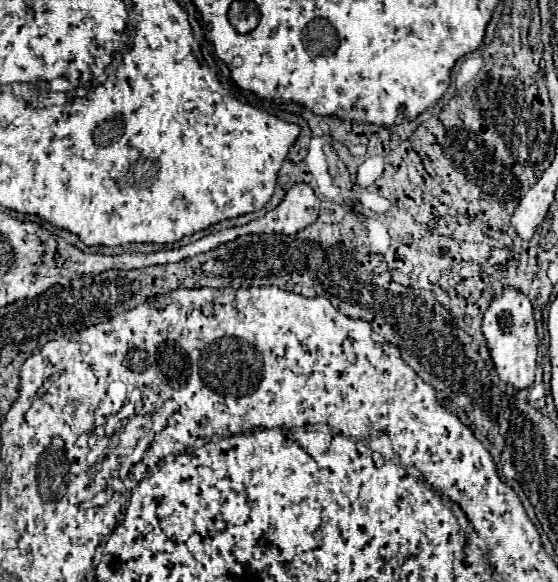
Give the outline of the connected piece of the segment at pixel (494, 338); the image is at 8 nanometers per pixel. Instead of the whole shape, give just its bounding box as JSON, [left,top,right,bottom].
[482,287,538,389]

